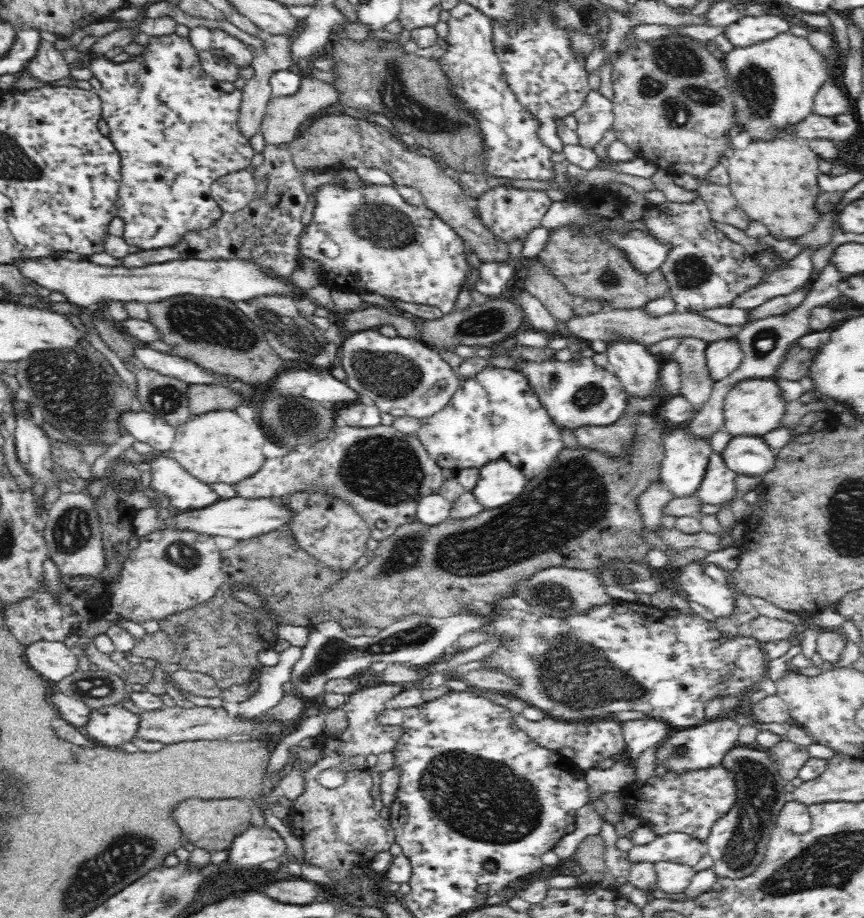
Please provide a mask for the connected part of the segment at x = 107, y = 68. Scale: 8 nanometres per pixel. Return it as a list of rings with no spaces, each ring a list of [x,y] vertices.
[[[176,31],[168,33],[164,36],[150,36],[146,48],[140,48],[140,52],[136,52],[136,56],[130,60],[124,60],[124,63],[113,63],[109,56],[97,59],[91,65],[92,74],[98,78],[102,86],[96,93],[100,97],[102,105],[102,116],[104,122],[110,130],[109,139],[114,143],[116,150],[121,156],[121,181],[117,188],[116,197],[116,216],[124,222],[124,232],[122,238],[126,240],[126,244],[130,246],[138,246],[140,251],[152,251],[155,249],[174,247],[182,242],[188,232],[196,232],[198,230],[208,230],[212,228],[216,222],[224,214],[223,209],[215,202],[211,196],[211,184],[216,177],[230,174],[231,172],[242,171],[252,164],[252,156],[256,154],[256,149],[252,147],[250,138],[246,137],[240,131],[238,124],[239,112],[242,104],[242,91],[234,87],[234,83],[216,80],[202,69],[201,59],[199,58],[198,49],[192,45],[189,36],[178,36]]]

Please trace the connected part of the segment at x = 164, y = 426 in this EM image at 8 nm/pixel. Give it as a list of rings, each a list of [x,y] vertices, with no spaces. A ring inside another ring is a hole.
[[[137,407],[125,413],[120,424],[135,441],[152,446],[154,453],[164,454],[170,450],[177,434],[177,428],[164,417],[141,411]]]

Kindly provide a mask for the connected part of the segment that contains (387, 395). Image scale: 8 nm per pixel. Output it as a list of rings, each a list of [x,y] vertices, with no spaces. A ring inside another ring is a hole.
[[[374,328],[364,331],[352,332],[343,342],[344,352],[339,365],[346,373],[346,383],[367,399],[368,403],[375,404],[382,413],[393,417],[410,416],[425,421],[439,414],[459,391],[461,380],[446,359],[440,356],[435,348],[428,346],[423,341],[409,339],[396,335],[394,338],[384,336]]]

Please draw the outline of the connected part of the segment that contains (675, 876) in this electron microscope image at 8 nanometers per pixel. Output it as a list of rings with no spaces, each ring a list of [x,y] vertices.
[[[660,861],[653,864],[656,870],[657,888],[669,897],[680,898],[688,888],[692,878],[697,874],[693,866]]]

